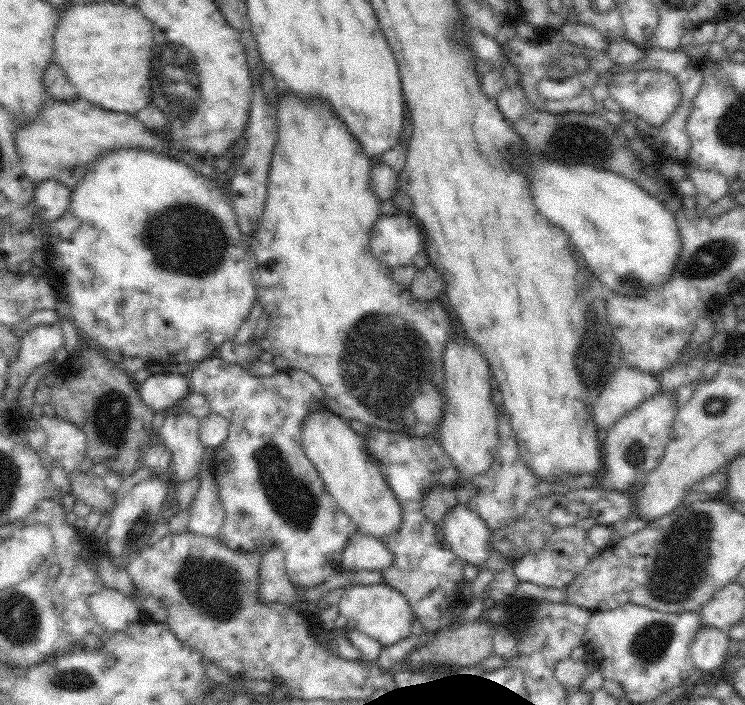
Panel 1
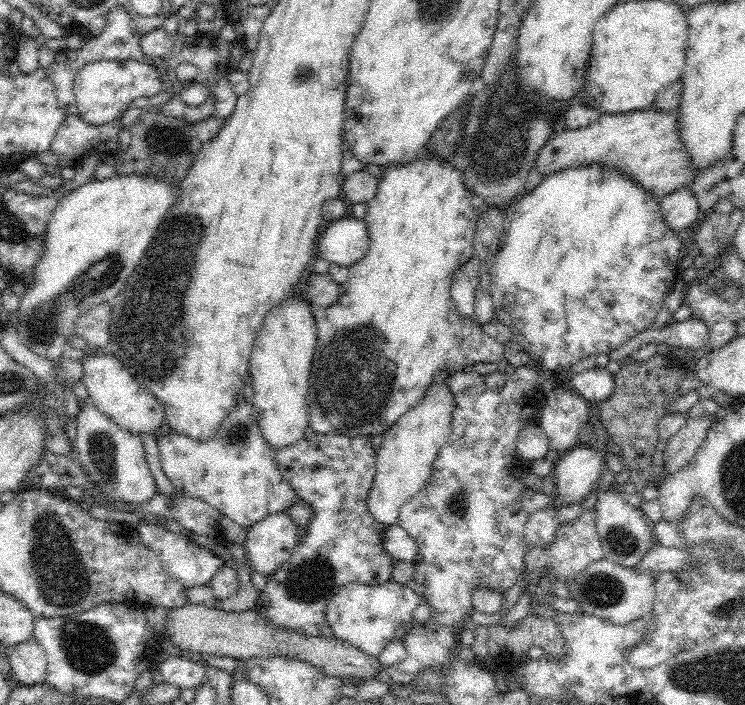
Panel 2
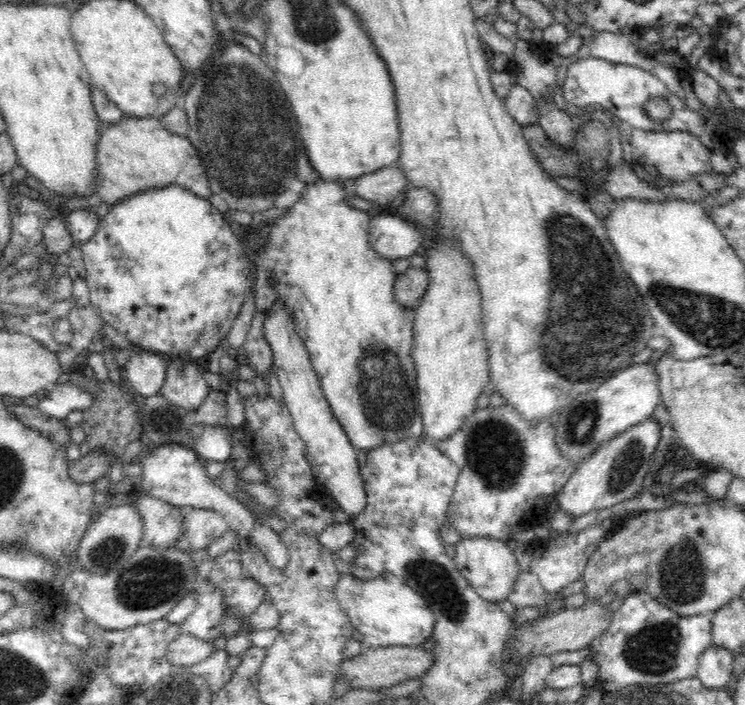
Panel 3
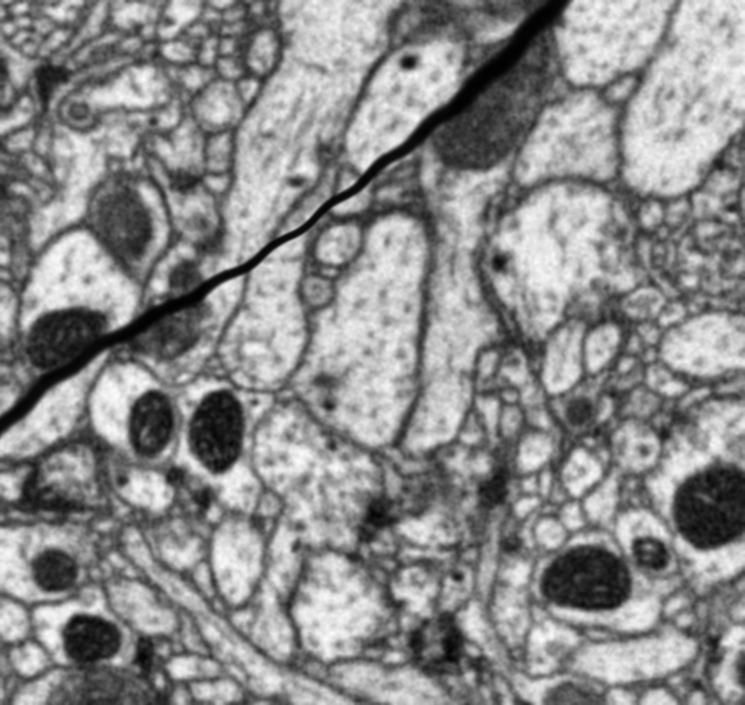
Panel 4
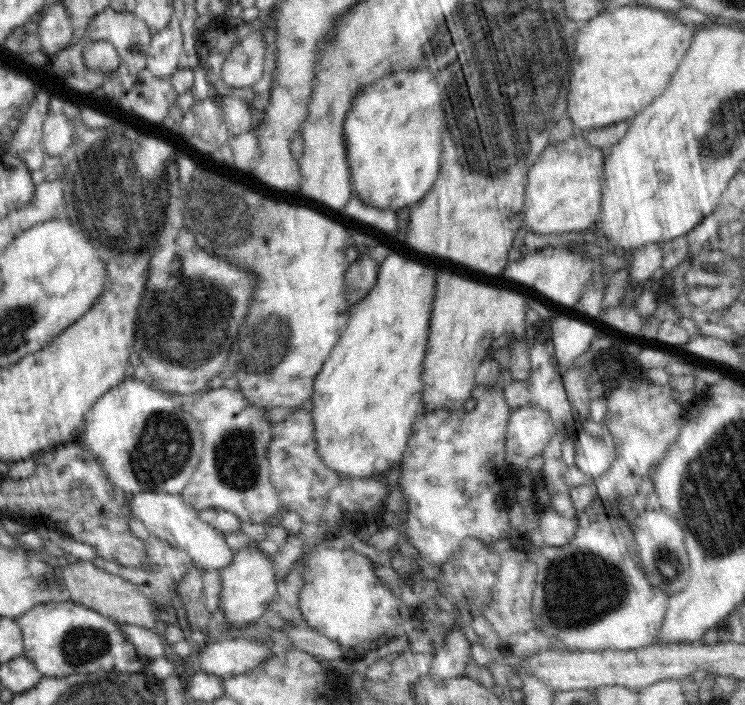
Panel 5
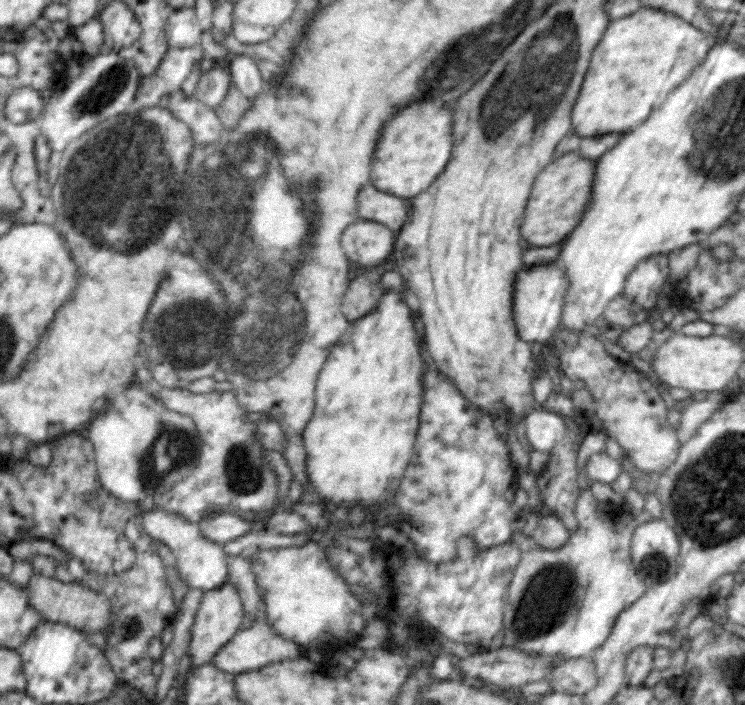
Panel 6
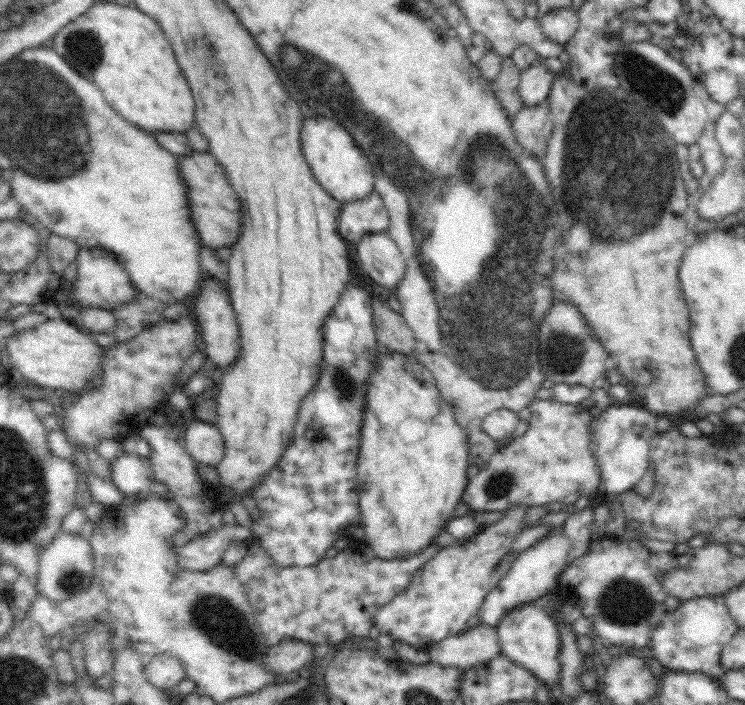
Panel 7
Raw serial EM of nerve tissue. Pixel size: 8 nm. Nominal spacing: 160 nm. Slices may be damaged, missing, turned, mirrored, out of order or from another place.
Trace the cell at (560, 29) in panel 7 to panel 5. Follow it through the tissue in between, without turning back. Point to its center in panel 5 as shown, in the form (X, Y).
(164, 56)

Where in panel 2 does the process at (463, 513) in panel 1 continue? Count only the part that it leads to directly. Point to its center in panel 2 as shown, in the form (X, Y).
(269, 542)

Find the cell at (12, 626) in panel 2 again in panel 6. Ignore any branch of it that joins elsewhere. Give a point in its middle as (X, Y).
(4, 672)

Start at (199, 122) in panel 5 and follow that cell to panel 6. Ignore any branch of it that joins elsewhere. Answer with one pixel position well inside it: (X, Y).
(213, 86)

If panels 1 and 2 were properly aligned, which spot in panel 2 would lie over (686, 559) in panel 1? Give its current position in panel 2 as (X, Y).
(50, 553)

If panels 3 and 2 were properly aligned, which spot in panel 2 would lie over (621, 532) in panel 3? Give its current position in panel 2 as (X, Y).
(118, 538)

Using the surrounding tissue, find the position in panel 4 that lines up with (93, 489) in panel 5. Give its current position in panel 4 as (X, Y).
(97, 479)

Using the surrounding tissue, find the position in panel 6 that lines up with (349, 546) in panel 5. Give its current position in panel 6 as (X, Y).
(336, 548)

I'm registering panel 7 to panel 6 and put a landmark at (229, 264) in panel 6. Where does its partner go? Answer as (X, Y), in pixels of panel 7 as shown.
(514, 288)

